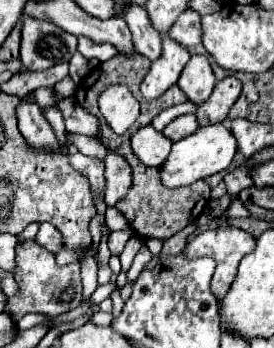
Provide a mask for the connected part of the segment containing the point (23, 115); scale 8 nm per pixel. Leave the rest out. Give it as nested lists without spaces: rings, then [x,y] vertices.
[[[22,101],[16,107],[18,117],[18,129],[24,135],[24,139],[34,147],[50,147],[52,151],[58,151],[58,141],[54,137],[54,131],[46,117],[42,115],[42,109],[32,101]]]

